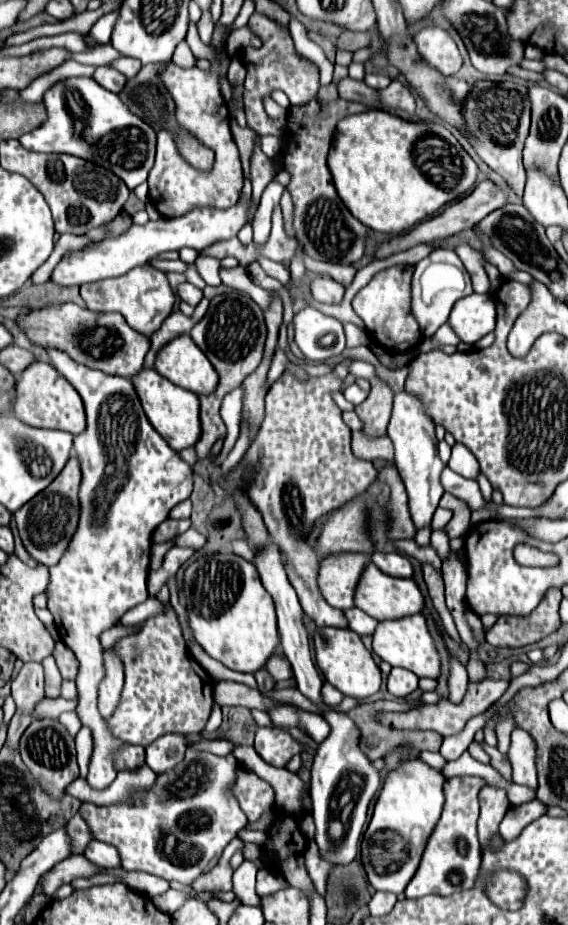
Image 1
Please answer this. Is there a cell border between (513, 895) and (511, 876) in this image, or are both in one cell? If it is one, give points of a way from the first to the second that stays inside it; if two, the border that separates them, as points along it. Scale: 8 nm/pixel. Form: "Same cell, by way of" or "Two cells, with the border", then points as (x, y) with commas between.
Same cell, by way of (508, 886)

